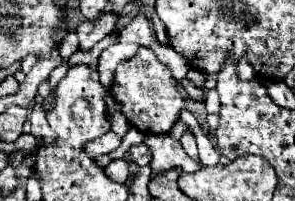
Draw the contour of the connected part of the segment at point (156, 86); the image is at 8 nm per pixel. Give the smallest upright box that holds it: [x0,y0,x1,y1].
[111,47,185,135]

